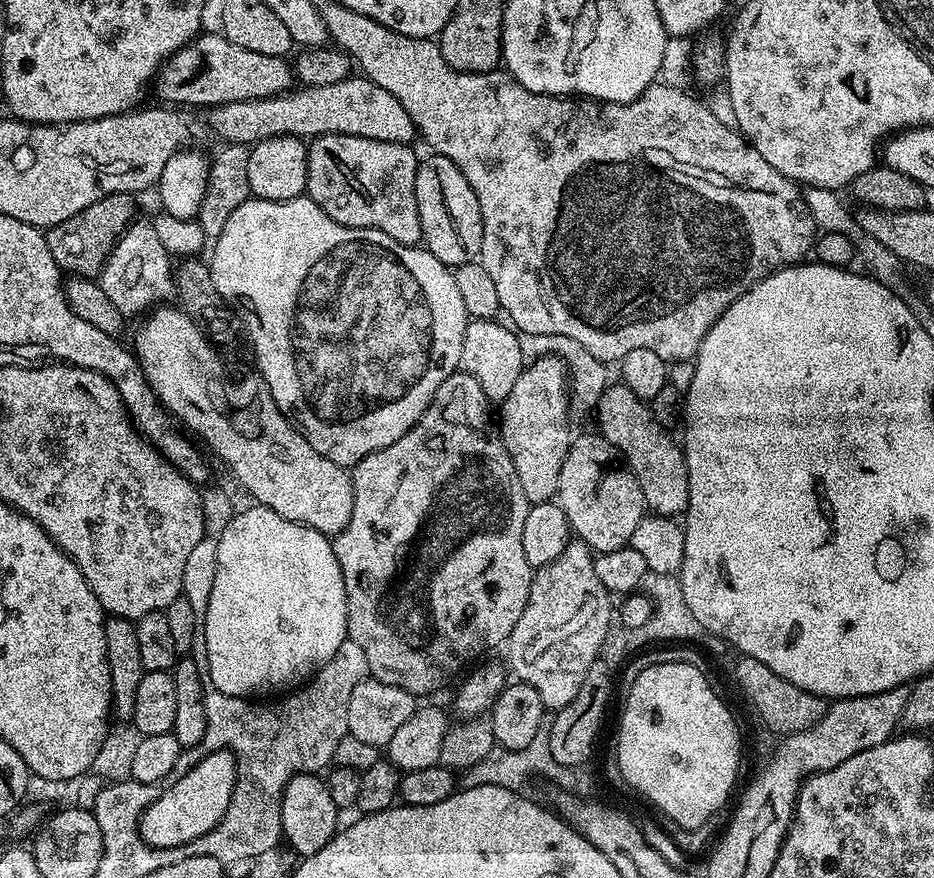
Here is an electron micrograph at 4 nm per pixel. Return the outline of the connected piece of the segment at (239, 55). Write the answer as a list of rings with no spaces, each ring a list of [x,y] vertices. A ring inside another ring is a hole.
[[[212,32],[203,34],[191,40],[185,48],[179,48],[176,53],[169,56],[154,81],[154,92],[161,96],[161,101],[172,106],[215,106],[229,104],[230,102],[246,102],[247,100],[261,100],[271,96],[283,96],[294,84],[294,68],[283,56],[270,54],[254,54],[254,50],[242,50],[242,46],[234,46],[223,34],[216,36]]]

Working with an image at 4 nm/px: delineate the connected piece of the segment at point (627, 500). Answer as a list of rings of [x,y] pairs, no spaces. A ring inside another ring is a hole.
[[[580,433],[568,448],[562,464],[556,502],[568,518],[569,529],[593,553],[608,553],[627,547],[638,522],[646,514],[642,490],[631,471],[618,464],[613,468],[618,453],[599,433]]]

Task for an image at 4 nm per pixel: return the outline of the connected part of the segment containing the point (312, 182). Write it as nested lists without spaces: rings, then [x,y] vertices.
[[[317,136],[308,144],[308,186],[306,195],[334,222],[351,228],[377,228],[399,244],[419,245],[422,226],[418,218],[418,198],[414,198],[418,156],[407,144],[378,142],[357,136]]]

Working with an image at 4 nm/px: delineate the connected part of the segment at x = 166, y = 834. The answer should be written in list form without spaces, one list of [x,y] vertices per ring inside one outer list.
[[[219,748],[210,753],[182,778],[169,783],[143,812],[139,820],[140,837],[152,848],[178,848],[205,836],[225,816],[236,778],[236,756],[231,751]]]

